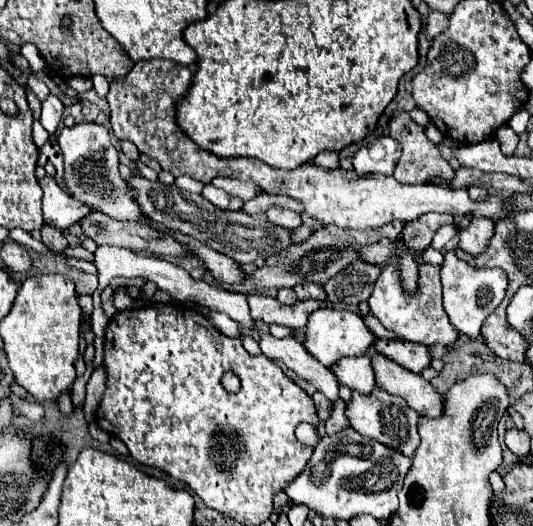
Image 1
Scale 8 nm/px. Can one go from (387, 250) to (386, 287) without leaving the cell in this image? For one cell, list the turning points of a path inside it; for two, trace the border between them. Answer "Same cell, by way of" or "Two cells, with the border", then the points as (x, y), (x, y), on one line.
Two cells, with the border (381, 268), (385, 266), (397, 267), (401, 277), (402, 289), (406, 293), (416, 294), (419, 289), (419, 267), (409, 250)

